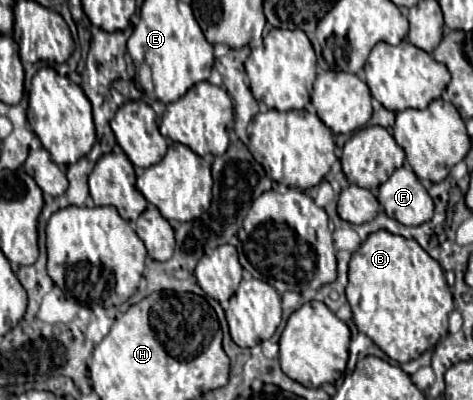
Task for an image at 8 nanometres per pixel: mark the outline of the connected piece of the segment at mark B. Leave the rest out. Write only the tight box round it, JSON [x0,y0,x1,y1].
[346,230,454,364]

